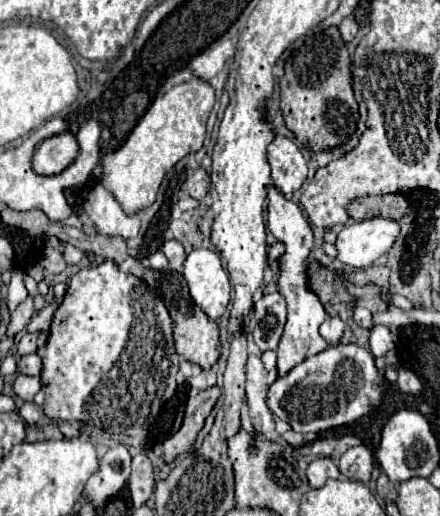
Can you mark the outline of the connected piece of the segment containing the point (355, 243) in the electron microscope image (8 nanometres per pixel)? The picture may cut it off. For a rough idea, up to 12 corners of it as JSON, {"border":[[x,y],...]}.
{"border":[[371,218],[345,226],[337,260],[367,268],[393,246],[399,224]]}

